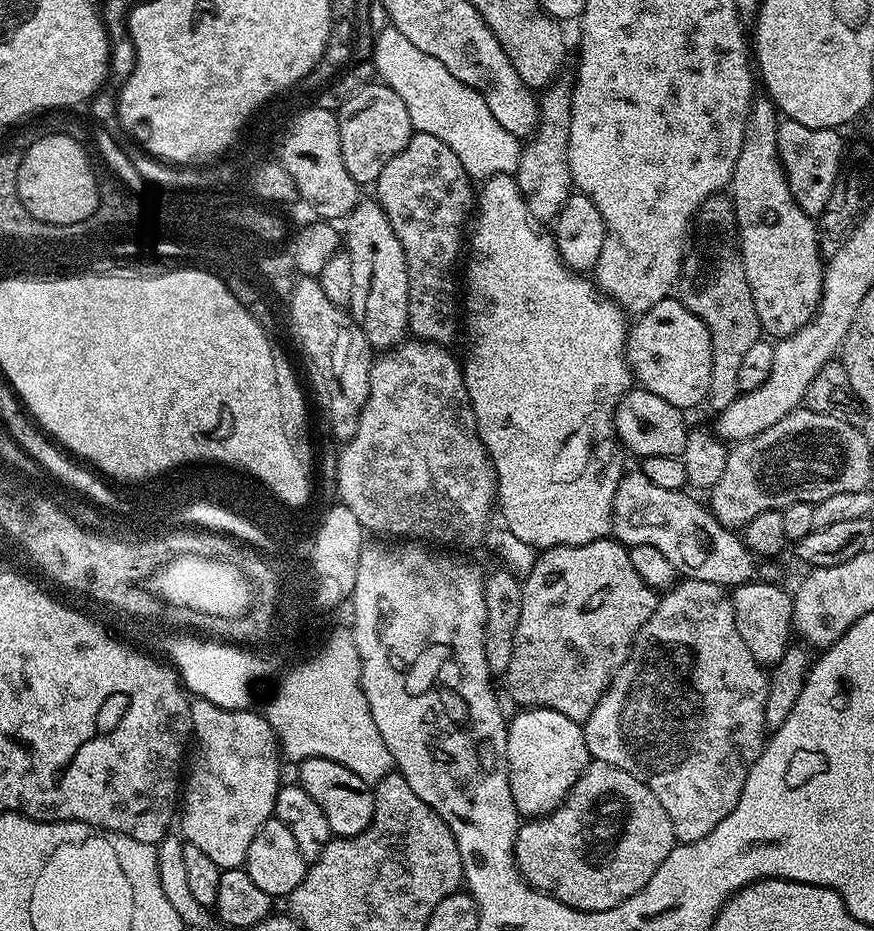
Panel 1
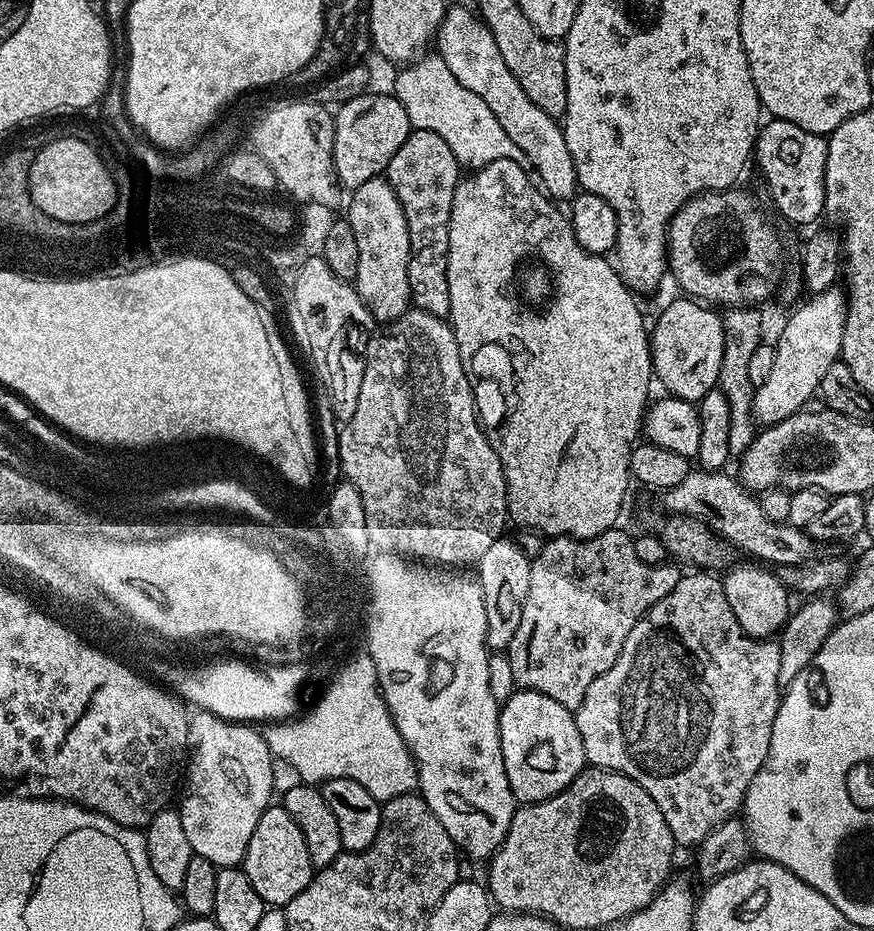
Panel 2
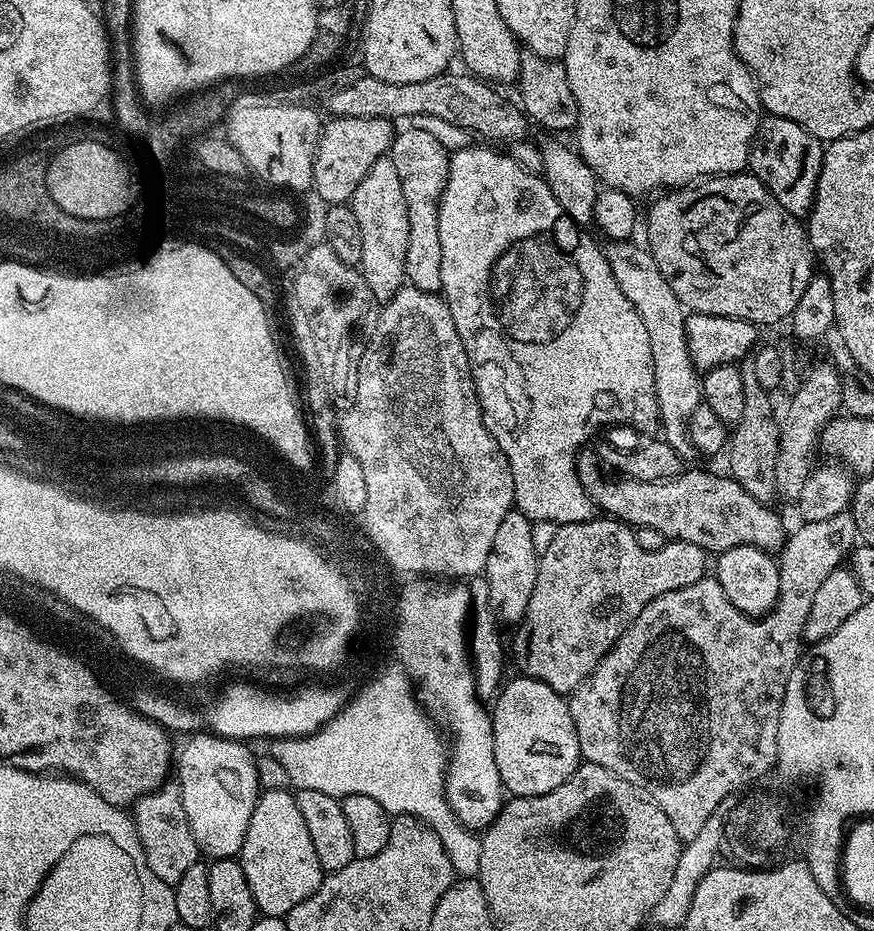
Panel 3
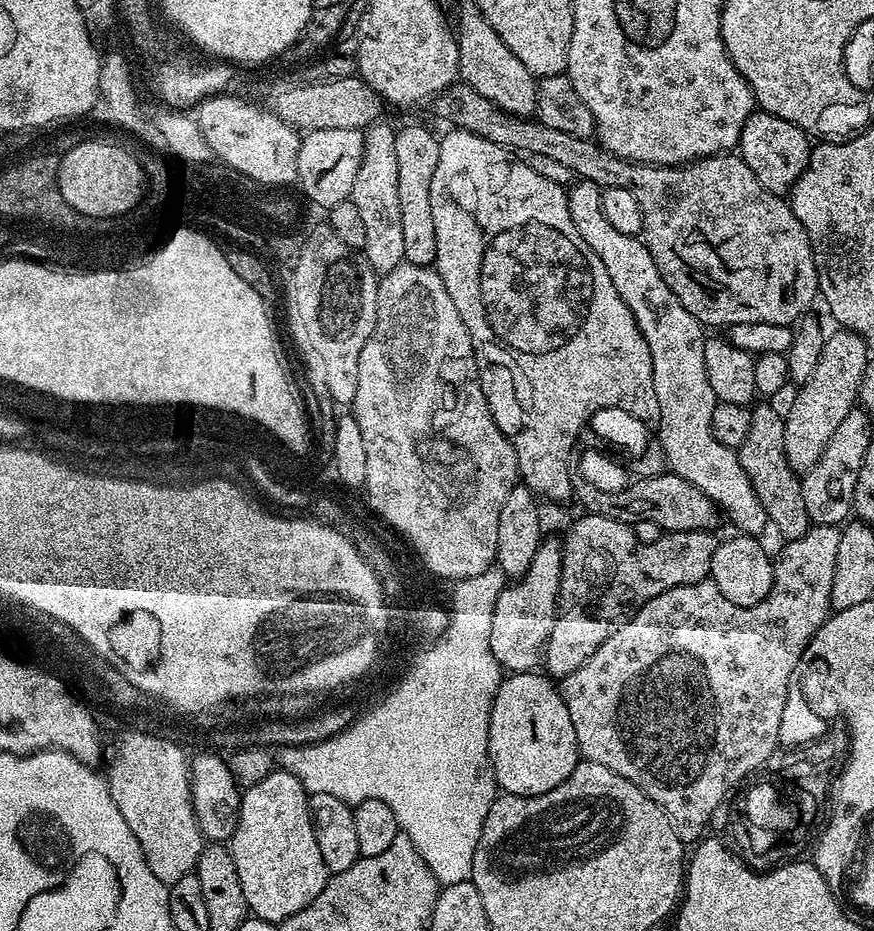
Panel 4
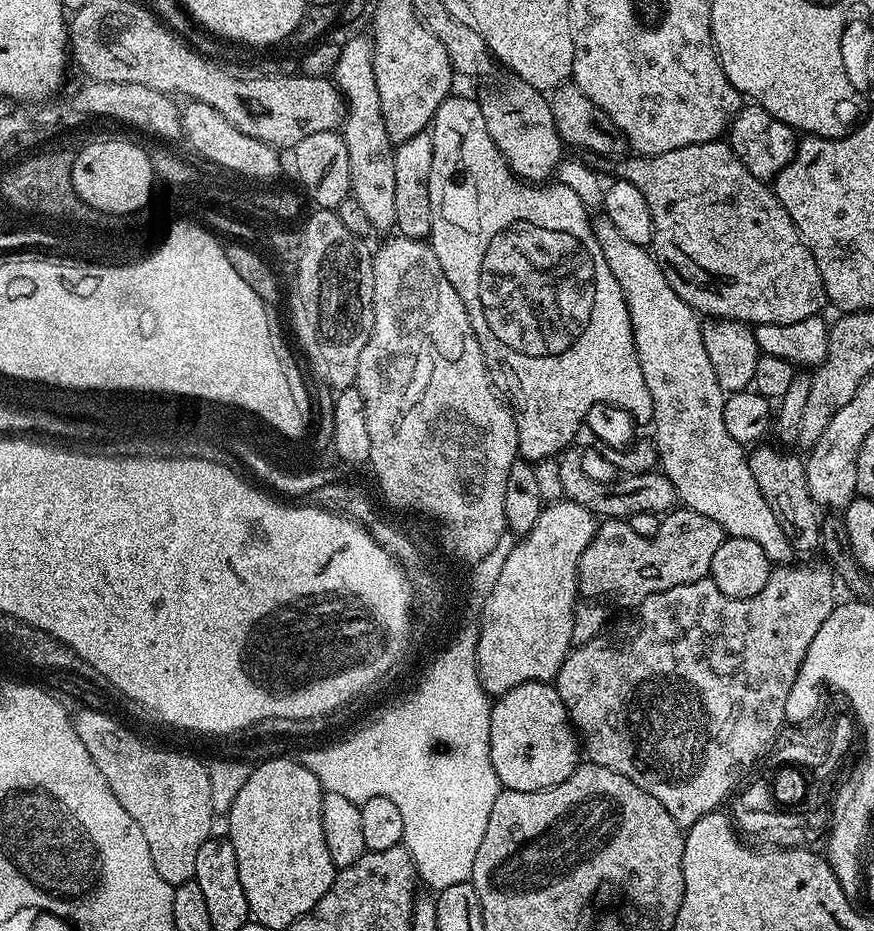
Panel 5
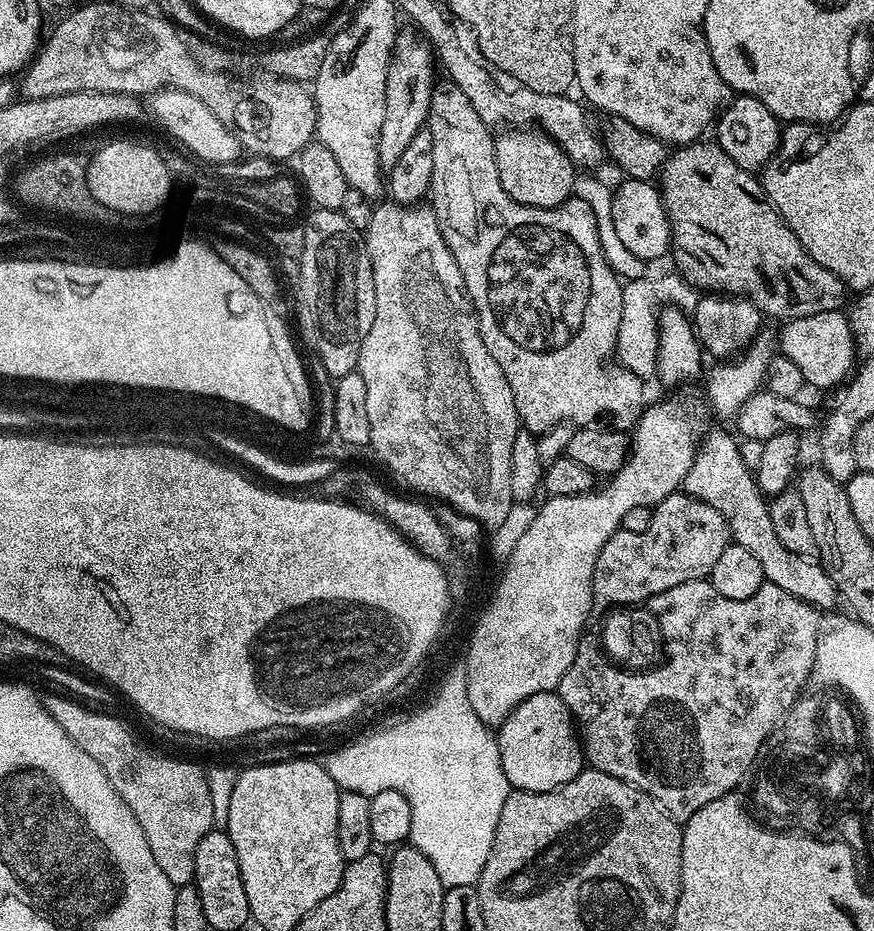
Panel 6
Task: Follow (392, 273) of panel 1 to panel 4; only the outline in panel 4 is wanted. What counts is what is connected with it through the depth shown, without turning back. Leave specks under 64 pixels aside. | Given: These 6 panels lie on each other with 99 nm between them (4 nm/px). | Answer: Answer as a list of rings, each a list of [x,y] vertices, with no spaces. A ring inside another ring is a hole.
[[[377,122],[364,132],[364,157],[350,197],[354,206],[358,206],[366,225],[366,246],[362,250],[362,255],[377,274],[385,274],[405,263],[404,247],[406,246],[406,238],[402,236],[402,206],[398,204],[398,157],[394,151],[396,128],[384,123]]]

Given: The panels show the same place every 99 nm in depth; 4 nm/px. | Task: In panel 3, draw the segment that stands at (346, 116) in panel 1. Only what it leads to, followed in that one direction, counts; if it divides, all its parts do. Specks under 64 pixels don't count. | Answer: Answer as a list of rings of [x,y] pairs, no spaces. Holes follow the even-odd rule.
[[[332,116],[323,125],[320,141],[314,158],[312,188],[330,205],[348,204],[358,182],[366,178],[366,170],[378,162],[378,158],[389,155],[394,135],[393,121],[386,118],[346,118]]]

